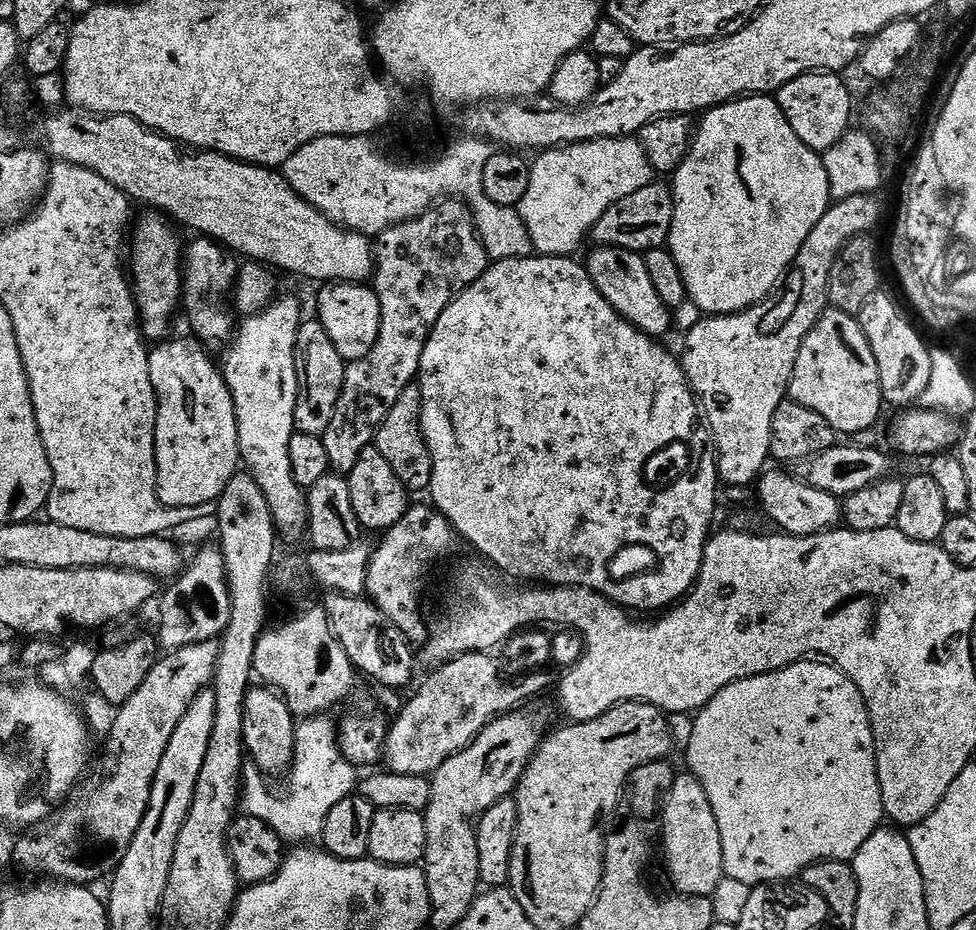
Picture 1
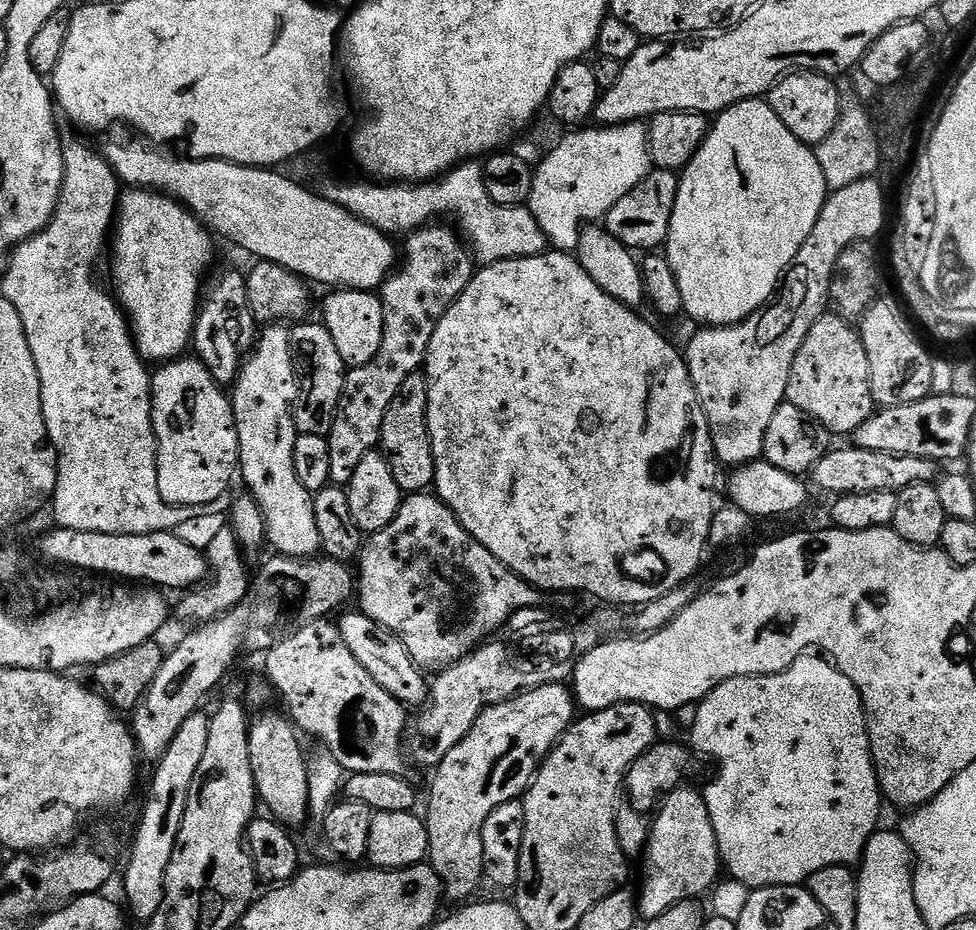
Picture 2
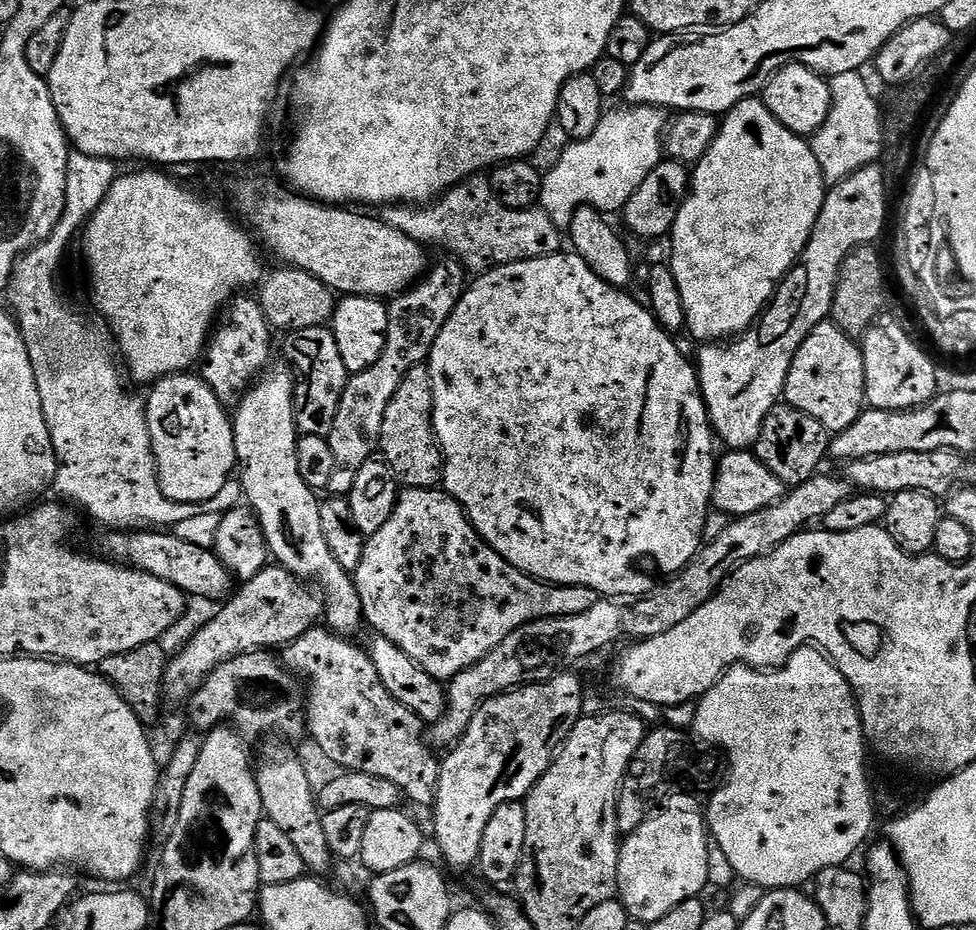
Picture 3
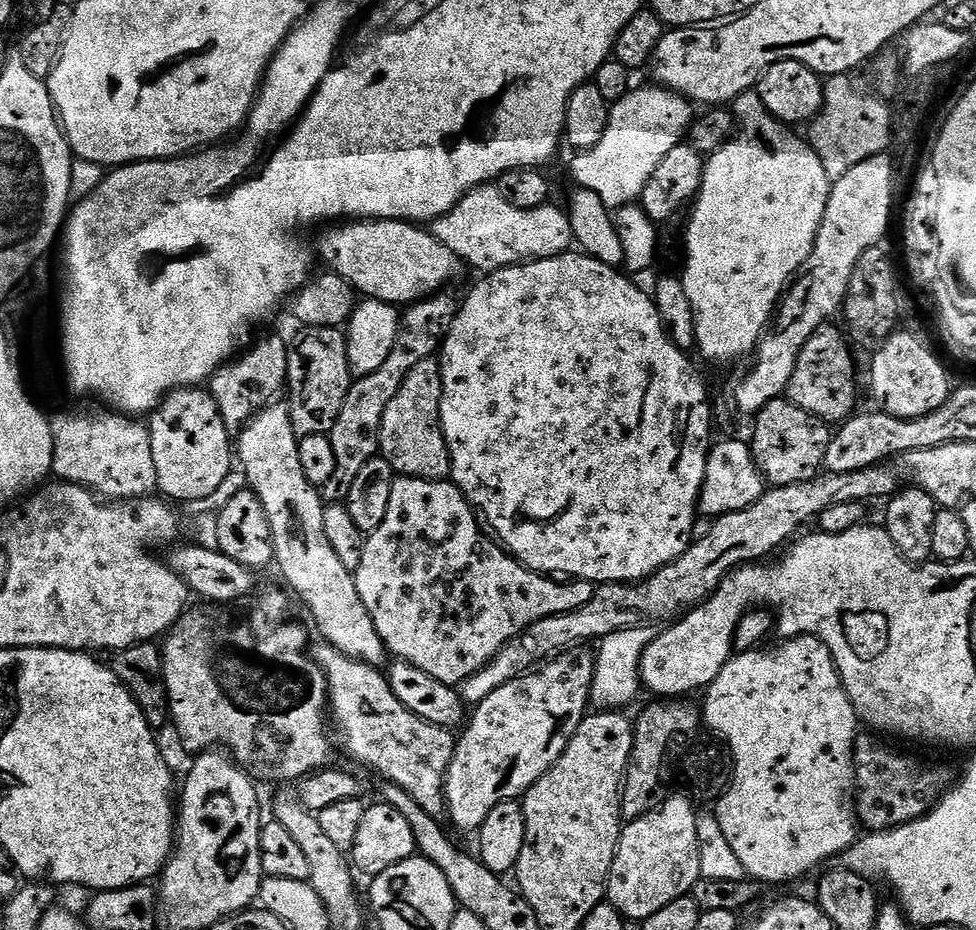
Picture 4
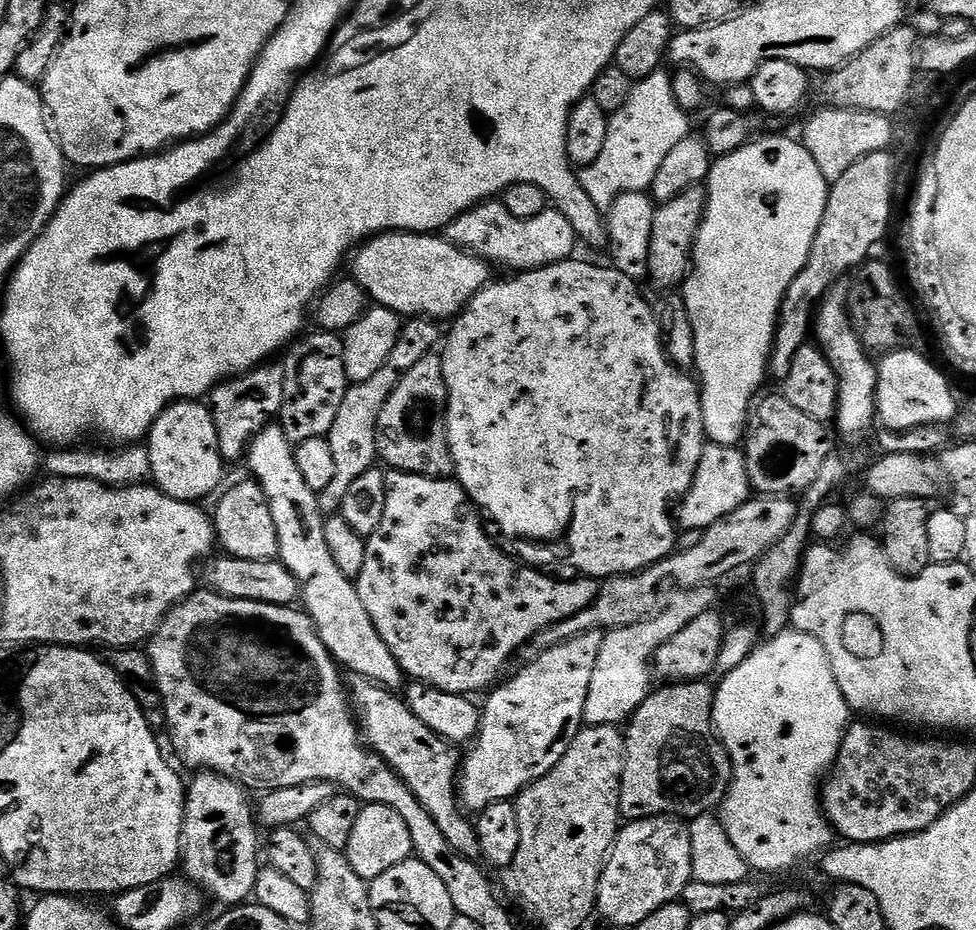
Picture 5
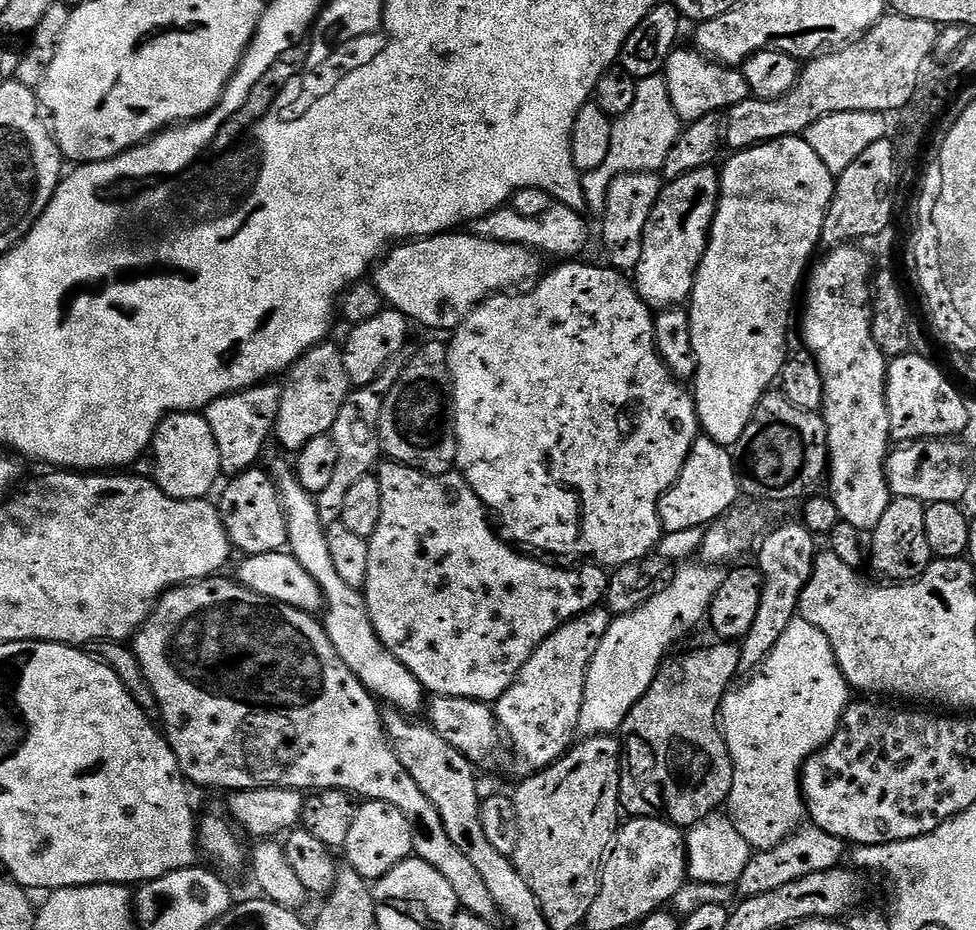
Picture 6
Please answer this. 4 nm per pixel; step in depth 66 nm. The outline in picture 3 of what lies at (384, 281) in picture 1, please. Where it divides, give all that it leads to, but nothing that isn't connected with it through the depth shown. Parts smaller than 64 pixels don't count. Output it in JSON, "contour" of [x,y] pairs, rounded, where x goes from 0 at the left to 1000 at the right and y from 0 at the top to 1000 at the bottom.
{"contour":[[[457,277],[442,285],[422,309],[401,319],[398,328],[398,354],[395,372],[391,385],[370,400],[362,400],[350,419],[350,432],[346,432],[346,445],[342,445],[342,458],[336,468],[338,484],[342,487],[342,511],[339,512],[335,528],[342,533],[356,534],[363,523],[367,505],[386,489],[391,467],[391,449],[395,449],[395,437],[404,428],[404,419],[424,394],[435,390],[443,378],[457,342],[469,329],[477,309],[477,289],[470,280]]]}

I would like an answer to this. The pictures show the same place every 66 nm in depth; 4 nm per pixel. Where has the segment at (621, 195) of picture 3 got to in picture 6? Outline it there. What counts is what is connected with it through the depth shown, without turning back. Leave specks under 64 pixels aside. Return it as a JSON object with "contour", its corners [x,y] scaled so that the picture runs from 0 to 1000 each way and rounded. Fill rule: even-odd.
{"contour":[[[679,81],[653,86],[652,91],[654,103],[650,105],[650,114],[645,114],[642,123],[630,126],[625,148],[625,166],[621,166],[621,174],[617,174],[613,183],[597,186],[596,189],[601,227],[608,228],[611,234],[619,231],[623,201],[628,191],[640,189],[643,185],[675,186],[699,141],[699,132],[688,113],[684,88]],[[567,218],[566,224],[551,234],[535,234],[535,230],[528,228],[524,222],[517,222],[508,224],[493,237],[487,238],[486,249],[487,253],[506,260],[534,262],[537,267],[546,268],[558,276],[561,274],[590,277],[593,276],[590,275],[593,271],[598,271],[602,267],[602,241],[598,234],[595,229],[579,219]]]}

